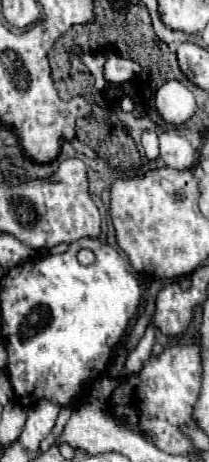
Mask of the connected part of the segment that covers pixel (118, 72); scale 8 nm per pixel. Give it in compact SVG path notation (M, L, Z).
M109 55L103 65L103 77L109 83L123 83L135 77L141 71L141 67L135 61L129 61L121 55Z

